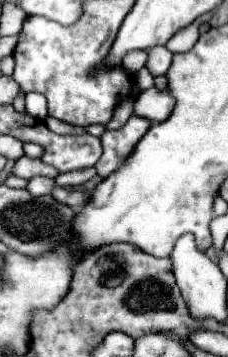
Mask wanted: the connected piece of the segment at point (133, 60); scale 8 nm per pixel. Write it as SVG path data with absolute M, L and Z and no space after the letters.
M135 50L129 52L122 61L122 66L127 71L132 71L130 74L136 74L142 67L145 66L148 58L148 52L145 50Z

